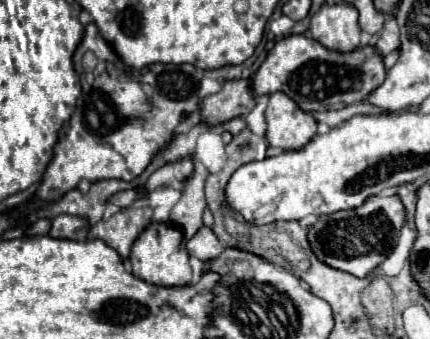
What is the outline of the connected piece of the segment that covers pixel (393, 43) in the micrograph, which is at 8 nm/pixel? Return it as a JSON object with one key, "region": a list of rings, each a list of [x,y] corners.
{"region":[[[388,16],[386,18],[386,22],[384,22],[384,28],[382,28],[382,32],[380,32],[380,38],[378,38],[378,42],[376,42],[376,52],[378,52],[378,56],[388,56],[392,50],[396,50],[398,48],[398,42],[400,42],[400,34],[398,34],[398,26],[396,26],[396,20],[392,18],[392,16]]]}

